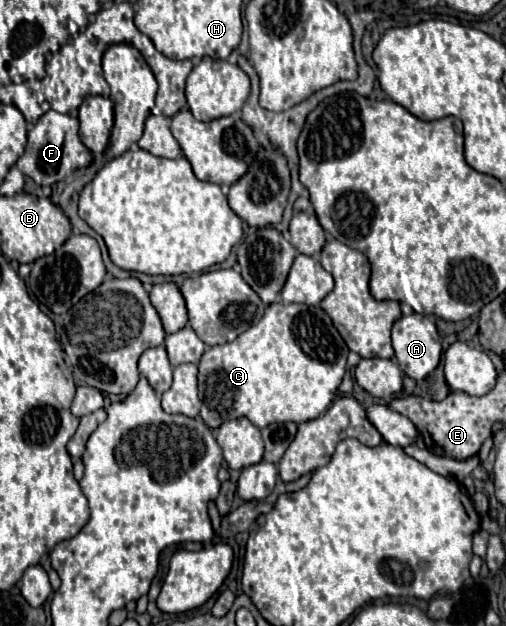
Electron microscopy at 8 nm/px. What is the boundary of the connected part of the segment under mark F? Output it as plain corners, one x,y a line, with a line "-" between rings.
50,110
28,132
28,144
26,144
24,154
18,158
16,168
22,170
26,176
30,176
36,184
50,186
50,184
64,180
66,176
70,176
78,170
88,168
90,162
92,162
92,154
80,142
80,136
78,136
78,120
68,114
60,114
60,112

